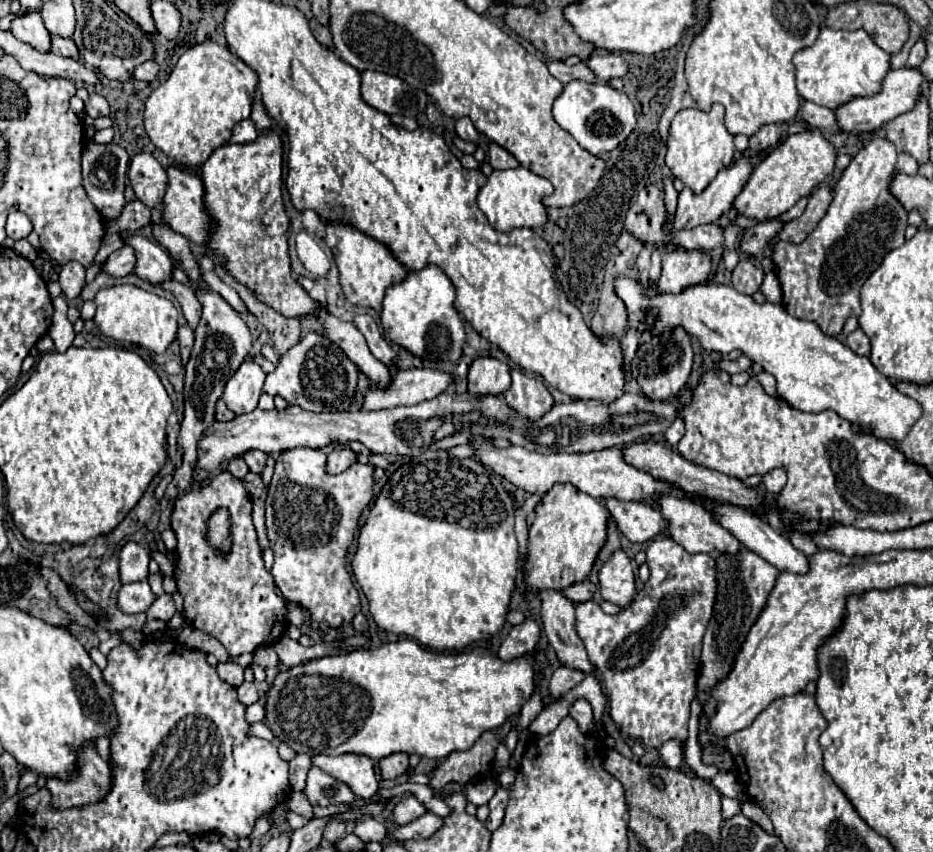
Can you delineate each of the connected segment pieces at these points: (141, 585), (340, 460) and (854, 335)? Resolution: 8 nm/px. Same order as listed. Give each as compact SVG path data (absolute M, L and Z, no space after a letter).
M131 582L123 584L117 592L117 608L125 614L137 614L147 612L147 608L153 604L155 594L149 588L149 582Z
M335 448L327 456L327 472L329 474L341 474L345 472L353 462L357 460L357 454L351 448Z
M857 328L855 332L851 332L851 334L847 336L847 346L849 346L855 354L861 354L861 356L867 356L867 354L869 354L869 338L867 338L867 334L865 334L861 328Z

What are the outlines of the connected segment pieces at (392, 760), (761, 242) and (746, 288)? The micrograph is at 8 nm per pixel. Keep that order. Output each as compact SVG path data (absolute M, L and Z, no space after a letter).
M391 754L379 762L381 778L383 780L395 780L409 768L409 756L407 754Z
M767 220L753 228L745 228L739 242L739 250L749 256L757 256L759 252L763 252L763 248L781 228L783 228L783 222L777 222L777 220Z
M747 256L739 258L739 264L733 270L733 288L741 294L751 296L753 292L759 290L763 280L763 270L755 268Z

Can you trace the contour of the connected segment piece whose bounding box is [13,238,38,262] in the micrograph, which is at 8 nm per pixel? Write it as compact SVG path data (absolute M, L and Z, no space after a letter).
M26 238L16 241L13 250L31 262L38 257L37 250L33 248Z

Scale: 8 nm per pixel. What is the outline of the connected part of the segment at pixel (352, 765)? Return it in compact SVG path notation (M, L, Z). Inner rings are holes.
M339 754L339 756L313 756L313 764L337 782L345 782L355 796L371 798L377 794L379 784L375 780L375 766L369 756L363 754Z

